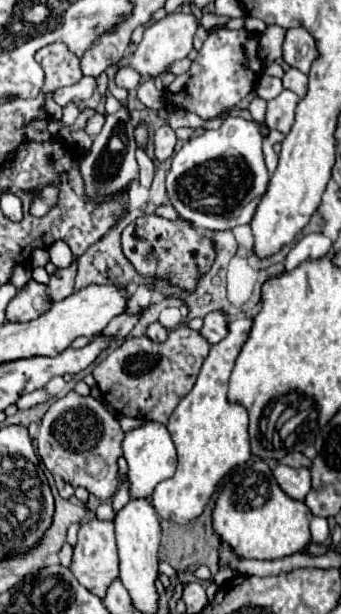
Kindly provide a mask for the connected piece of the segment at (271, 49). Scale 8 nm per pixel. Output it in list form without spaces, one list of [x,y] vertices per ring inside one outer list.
[[[278,25],[266,27],[266,31],[260,35],[260,51],[262,51],[262,61],[272,63],[278,57],[282,57],[282,43],[284,43],[286,31]]]

